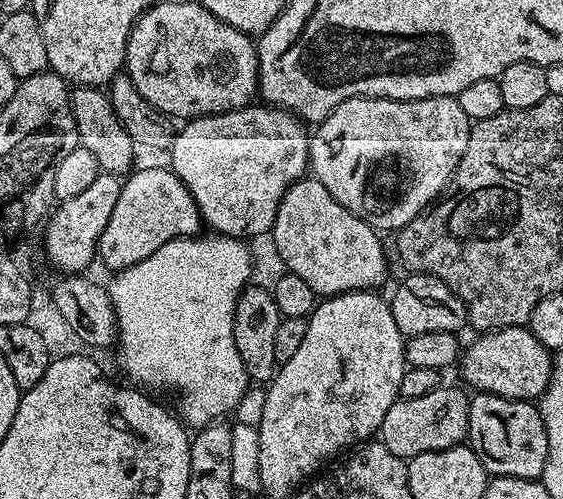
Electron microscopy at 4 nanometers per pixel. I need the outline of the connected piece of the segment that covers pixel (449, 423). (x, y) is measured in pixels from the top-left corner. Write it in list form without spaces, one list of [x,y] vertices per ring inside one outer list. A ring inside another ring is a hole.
[[[440,384],[433,392],[429,392],[425,396],[399,398],[389,408],[389,412],[385,412],[385,420],[379,426],[381,441],[385,444],[385,448],[389,448],[389,452],[393,452],[393,456],[404,460],[416,458],[425,452],[441,452],[454,446],[464,445],[470,428],[468,403],[468,395],[463,395],[457,387],[447,386],[447,384]]]

